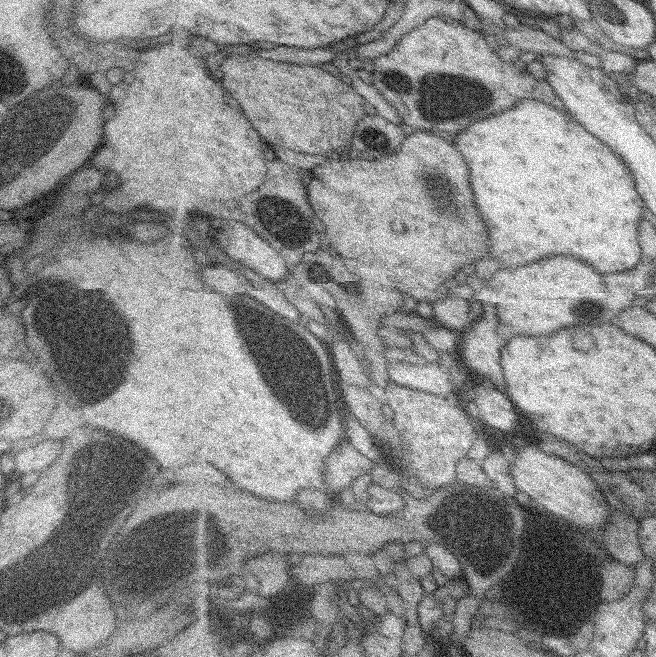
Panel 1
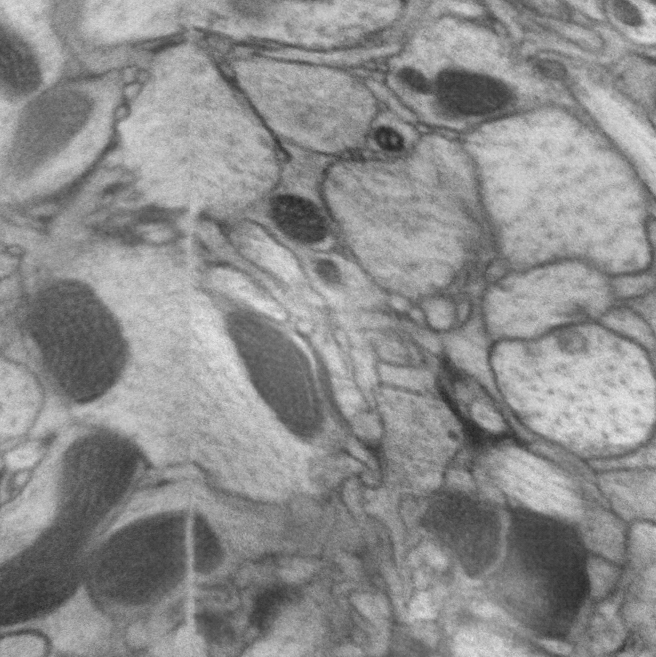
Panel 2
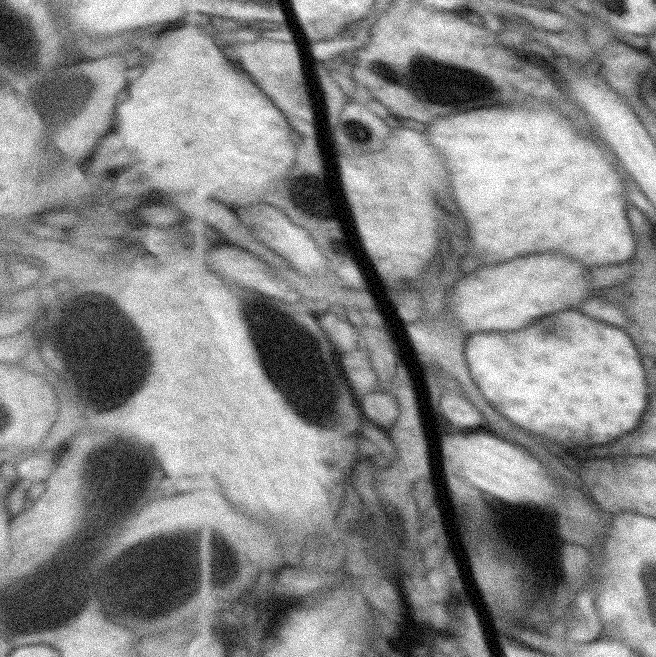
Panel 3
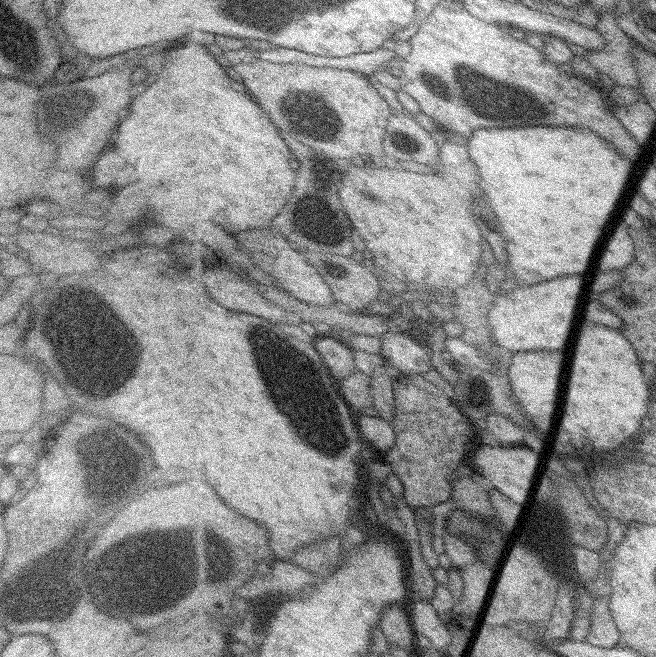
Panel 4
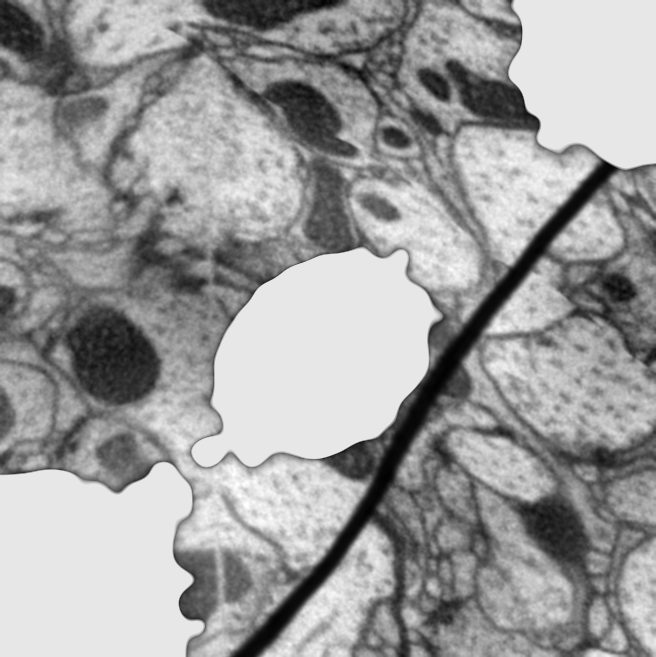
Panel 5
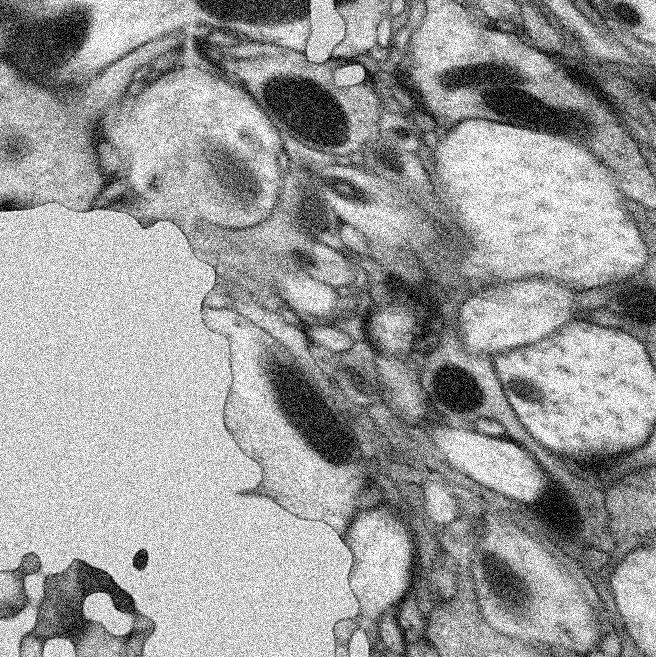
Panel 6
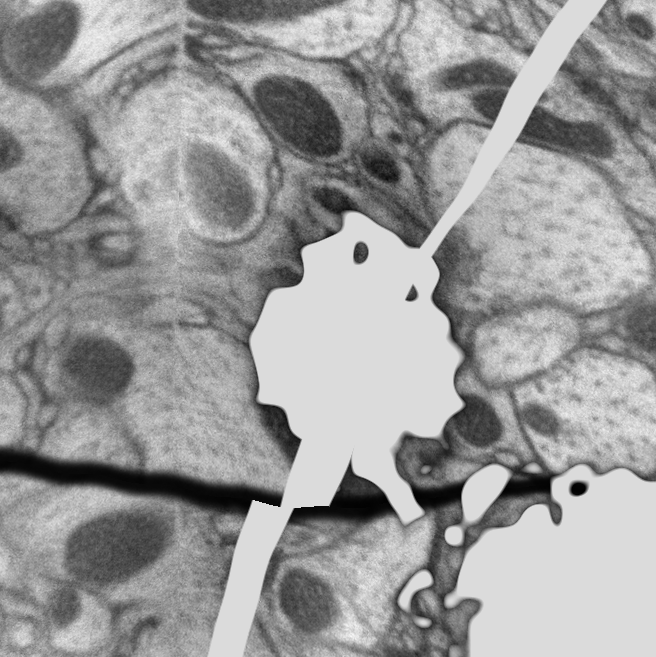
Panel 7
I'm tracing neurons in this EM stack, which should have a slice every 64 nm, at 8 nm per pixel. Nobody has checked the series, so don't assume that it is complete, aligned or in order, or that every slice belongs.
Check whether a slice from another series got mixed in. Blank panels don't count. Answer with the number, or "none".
none

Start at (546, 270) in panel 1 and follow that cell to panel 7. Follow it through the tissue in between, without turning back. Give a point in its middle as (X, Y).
(508, 351)

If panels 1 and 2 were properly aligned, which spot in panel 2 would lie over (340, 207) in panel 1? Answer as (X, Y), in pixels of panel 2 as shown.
(352, 206)

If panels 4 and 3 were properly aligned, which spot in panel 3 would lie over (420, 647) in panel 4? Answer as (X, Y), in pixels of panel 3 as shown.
(414, 623)

